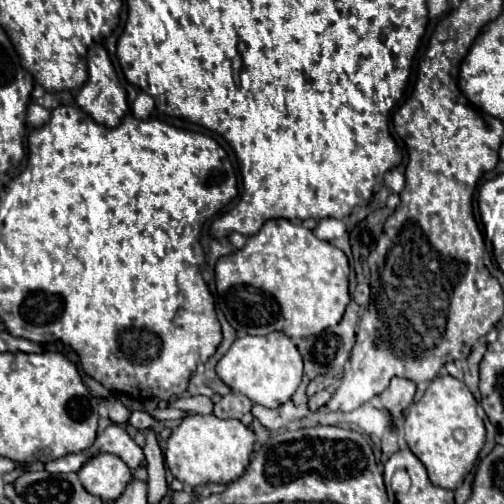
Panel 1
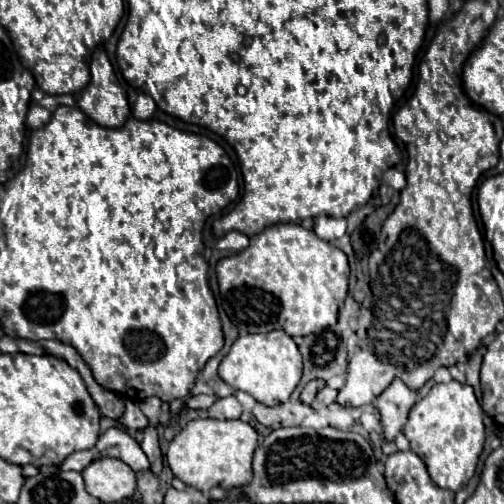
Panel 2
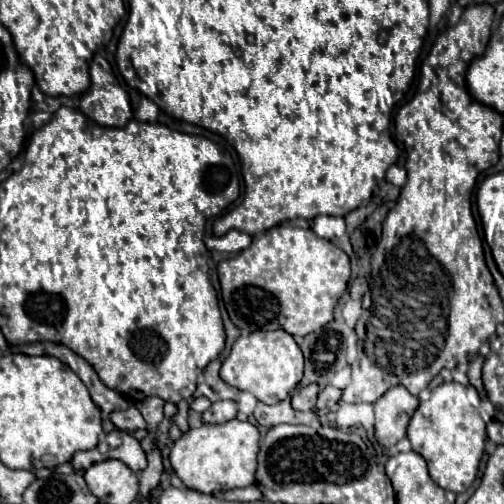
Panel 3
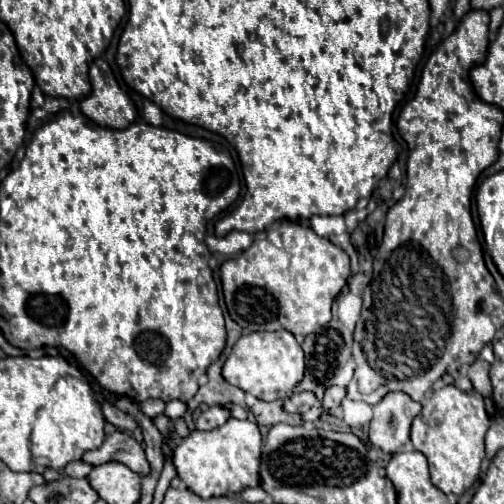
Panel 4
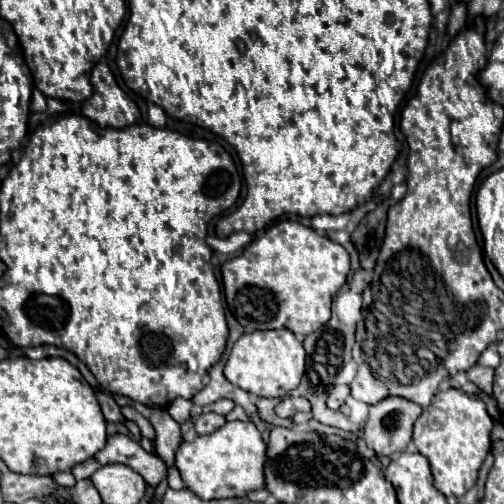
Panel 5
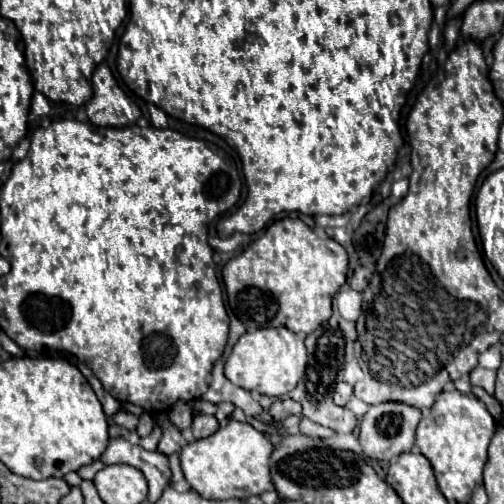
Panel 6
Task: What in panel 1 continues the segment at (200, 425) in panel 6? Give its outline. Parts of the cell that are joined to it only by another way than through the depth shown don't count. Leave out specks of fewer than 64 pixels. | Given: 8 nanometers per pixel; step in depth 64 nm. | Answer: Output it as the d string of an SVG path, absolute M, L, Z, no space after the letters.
M230 392L230 394L222 396L222 400L216 402L214 414L218 418L236 418L236 420L240 420L242 414L250 412L250 408L252 408L252 402L246 396Z

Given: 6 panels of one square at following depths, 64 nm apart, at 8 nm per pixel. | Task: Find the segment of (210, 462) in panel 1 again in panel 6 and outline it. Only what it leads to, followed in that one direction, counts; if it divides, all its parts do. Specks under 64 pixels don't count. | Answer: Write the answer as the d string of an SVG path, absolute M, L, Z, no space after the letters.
M228 422L218 432L208 438L194 440L180 450L180 466L186 482L192 490L208 500L228 500L262 494L272 490L270 472L268 472L268 456L272 454L272 444L266 440L262 432L258 432L248 422Z

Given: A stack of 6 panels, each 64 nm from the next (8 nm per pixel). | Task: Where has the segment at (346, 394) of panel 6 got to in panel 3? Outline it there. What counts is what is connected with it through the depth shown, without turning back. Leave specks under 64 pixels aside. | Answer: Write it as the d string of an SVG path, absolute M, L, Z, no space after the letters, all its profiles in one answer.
M326 386L320 394L318 394L317 407L318 409L332 408L338 400L340 400L340 390L334 386Z

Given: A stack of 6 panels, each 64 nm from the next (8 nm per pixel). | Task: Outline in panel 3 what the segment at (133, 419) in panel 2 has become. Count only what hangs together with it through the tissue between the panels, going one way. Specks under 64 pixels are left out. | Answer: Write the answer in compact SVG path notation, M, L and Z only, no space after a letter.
M130 406L128 410L122 410L122 412L112 412L110 420L120 430L138 430L138 428L146 426L146 422L136 406Z

